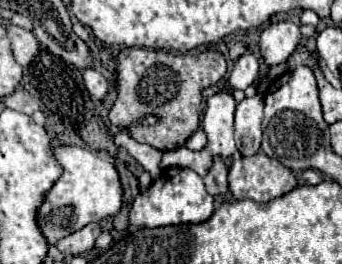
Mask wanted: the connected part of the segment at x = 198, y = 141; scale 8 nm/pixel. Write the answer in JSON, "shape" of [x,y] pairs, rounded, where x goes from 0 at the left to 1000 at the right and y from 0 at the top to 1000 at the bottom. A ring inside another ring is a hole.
{"shape":[[[594,489],[570,496],[570,511],[564,511],[564,519],[553,519],[553,534],[541,542],[541,557],[547,557],[547,564],[564,564],[564,572],[594,564],[599,549],[605,549],[605,511],[599,511],[599,496],[594,496]]]}

